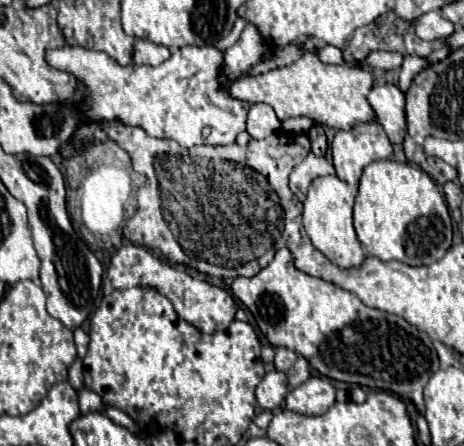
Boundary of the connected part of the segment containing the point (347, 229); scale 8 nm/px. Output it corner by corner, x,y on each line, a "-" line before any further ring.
327,175
327,177
317,177
313,179
307,199
303,203
303,225
305,231
311,239
311,243
337,267
341,269
353,269
353,267
361,267
361,263
365,261
365,251
355,235
353,226
353,211
355,203
355,195
357,195
357,187
347,185
345,181
341,181
335,175

